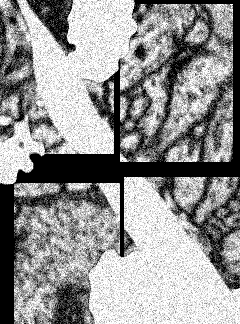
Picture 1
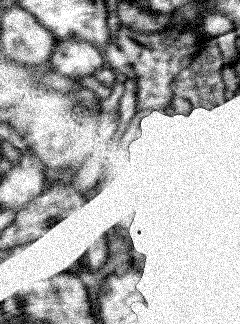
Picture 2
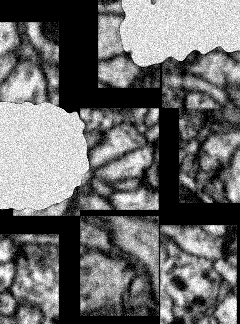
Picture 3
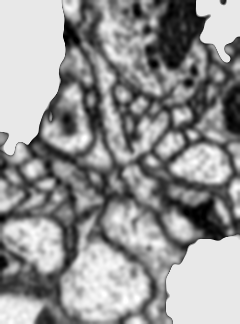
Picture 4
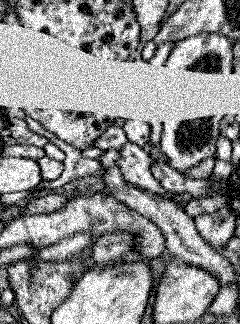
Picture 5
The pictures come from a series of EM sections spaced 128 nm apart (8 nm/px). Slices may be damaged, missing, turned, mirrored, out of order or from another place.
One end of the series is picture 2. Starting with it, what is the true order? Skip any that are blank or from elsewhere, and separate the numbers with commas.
2, 3, 5, 4, 1

